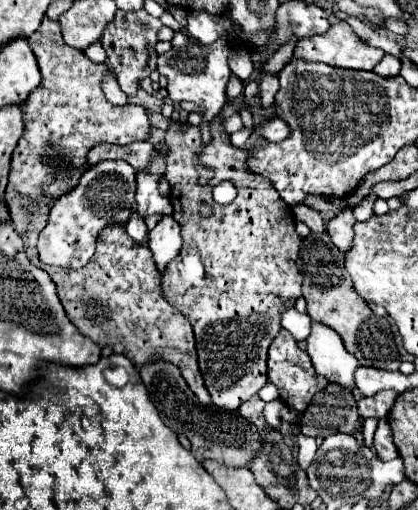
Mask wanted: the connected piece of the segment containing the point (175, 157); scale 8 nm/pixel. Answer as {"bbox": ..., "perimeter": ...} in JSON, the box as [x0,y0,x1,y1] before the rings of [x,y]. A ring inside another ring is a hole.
{"bbox":[161,103,301,411],"perimeter":[[[229,103],[223,107],[219,119],[211,121],[211,133],[213,139],[207,147],[201,145],[199,127],[189,127],[185,133],[179,133],[181,123],[173,123],[165,135],[165,161],[167,161],[167,173],[165,179],[171,185],[169,199],[173,201],[173,217],[181,225],[181,237],[183,237],[183,249],[175,257],[175,261],[169,263],[169,269],[165,271],[161,289],[163,297],[179,309],[195,331],[195,345],[199,355],[199,371],[203,375],[205,387],[213,399],[213,405],[221,409],[235,411],[241,403],[251,399],[265,383],[265,357],[267,349],[273,341],[273,337],[279,333],[281,325],[281,313],[295,305],[297,297],[301,295],[301,273],[295,265],[301,249],[301,237],[295,231],[295,219],[291,215],[289,205],[281,201],[279,193],[265,181],[263,177],[247,177],[245,173],[245,149],[237,149],[231,145],[229,135],[223,129],[223,119],[239,113],[237,105]],[[197,165],[209,167],[215,171],[209,185],[199,185],[199,173]],[[231,179],[237,187],[237,199],[229,205],[219,205],[211,197],[211,189]],[[201,203],[207,203],[213,213],[211,217],[203,217],[199,213]]]}

